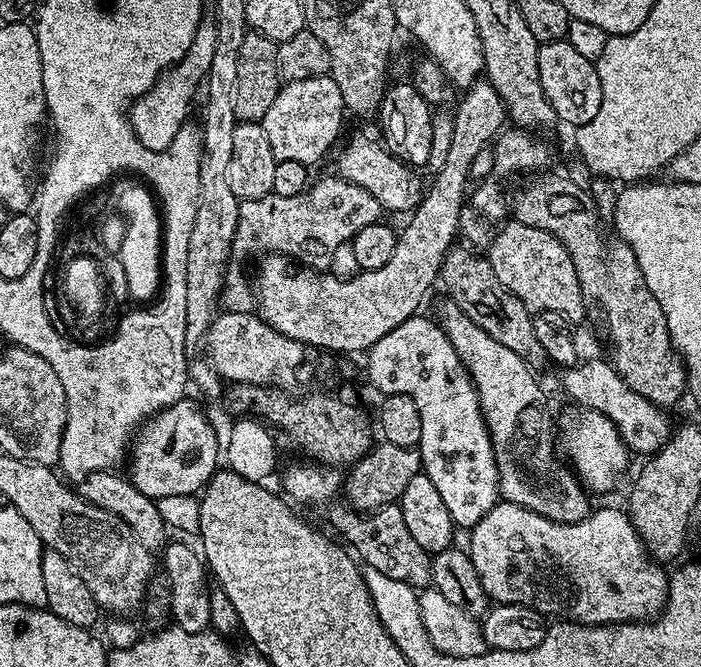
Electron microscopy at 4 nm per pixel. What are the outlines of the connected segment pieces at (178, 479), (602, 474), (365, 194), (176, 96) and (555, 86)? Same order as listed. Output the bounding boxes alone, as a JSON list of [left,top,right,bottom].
[[130,398,222,499],[558,408,630,492],[220,174,382,314],[129,23,215,152],[538,38,602,126]]

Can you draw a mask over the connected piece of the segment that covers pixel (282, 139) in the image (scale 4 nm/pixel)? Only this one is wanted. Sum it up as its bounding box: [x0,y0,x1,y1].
[262,75,346,166]

